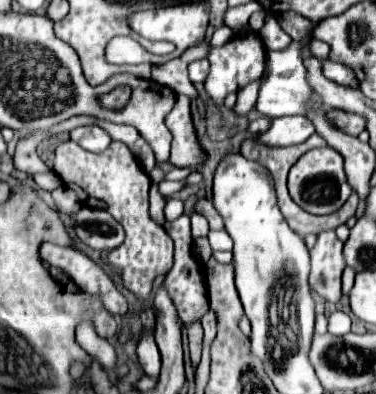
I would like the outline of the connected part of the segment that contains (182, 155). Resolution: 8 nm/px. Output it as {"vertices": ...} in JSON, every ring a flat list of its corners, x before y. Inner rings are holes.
{"vertices":[[178,96,174,110,166,116,166,126,174,134,170,164,196,172,208,160,208,154,198,142,188,96]]}

